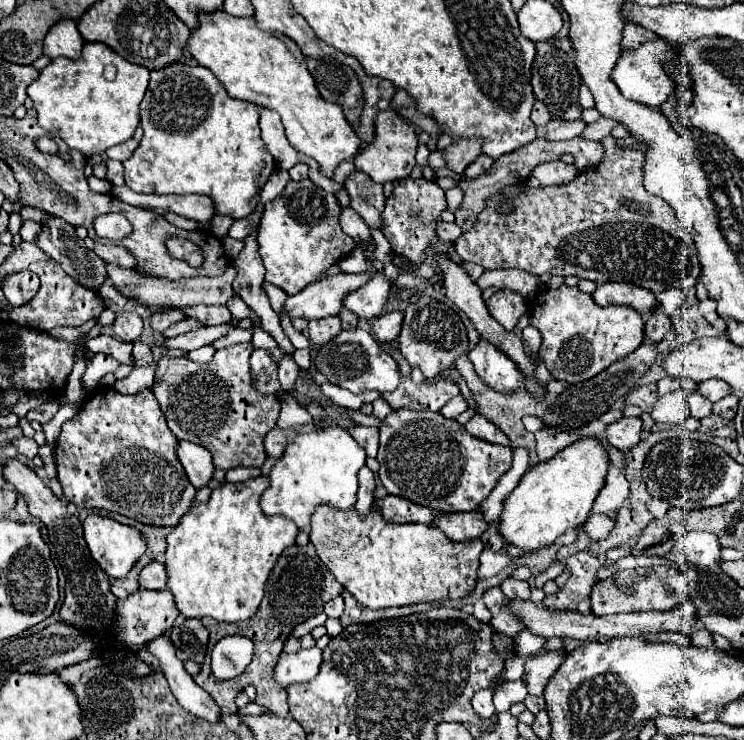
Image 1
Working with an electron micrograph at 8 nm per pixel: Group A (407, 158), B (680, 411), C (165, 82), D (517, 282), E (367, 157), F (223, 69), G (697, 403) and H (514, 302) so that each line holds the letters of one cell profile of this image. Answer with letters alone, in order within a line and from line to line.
A E
B
C
D
F
G
H

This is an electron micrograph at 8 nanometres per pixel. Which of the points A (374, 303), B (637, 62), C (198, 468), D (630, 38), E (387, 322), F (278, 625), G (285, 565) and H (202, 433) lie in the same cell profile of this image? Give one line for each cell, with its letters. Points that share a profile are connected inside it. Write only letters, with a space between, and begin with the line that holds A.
A
B
C
D
E
F G
H

